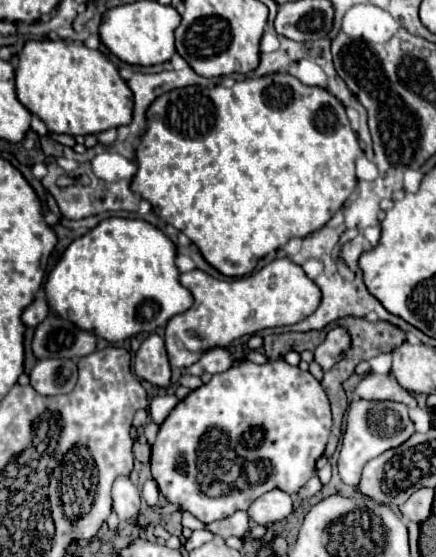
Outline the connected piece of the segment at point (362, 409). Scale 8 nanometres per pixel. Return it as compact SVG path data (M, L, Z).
M363 399L353 401L349 405L349 411L347 411L347 429L345 429L345 435L343 435L343 445L341 445L339 461L337 461L337 469L339 469L343 483L357 485L361 469L369 459L385 453L387 449L399 447L413 433L415 433L415 429L413 429L409 415L407 415L407 407L403 403L363 401Z

